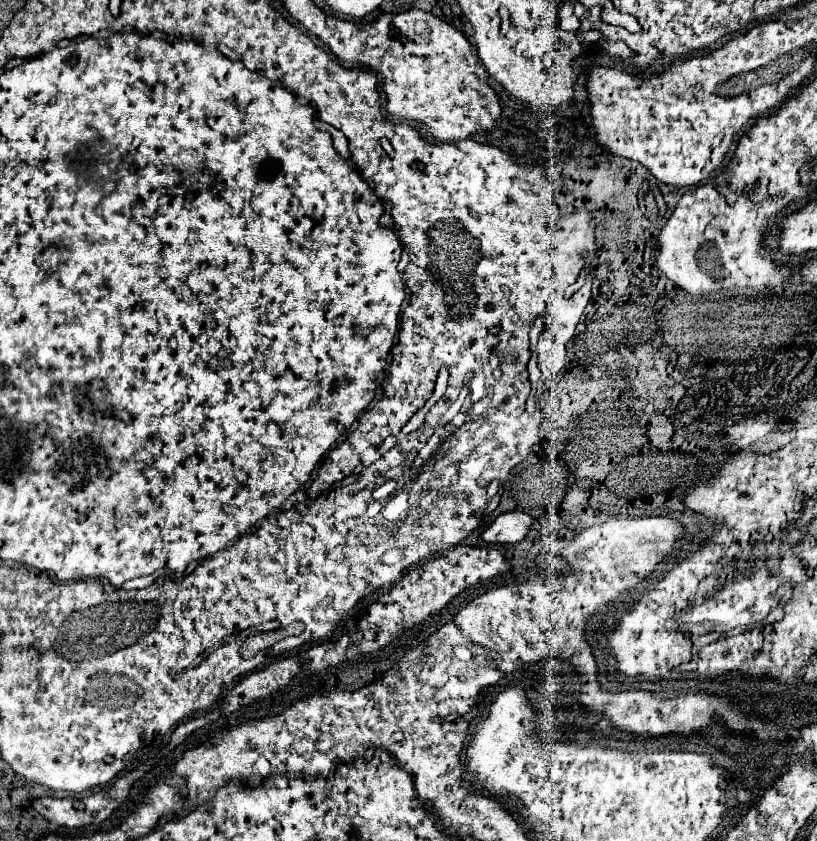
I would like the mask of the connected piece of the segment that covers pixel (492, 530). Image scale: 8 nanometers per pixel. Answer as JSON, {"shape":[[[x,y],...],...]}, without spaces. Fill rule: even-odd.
{"shape":[[[521,511],[501,513],[483,533],[485,543],[517,543],[521,541],[531,527],[531,517]]]}

